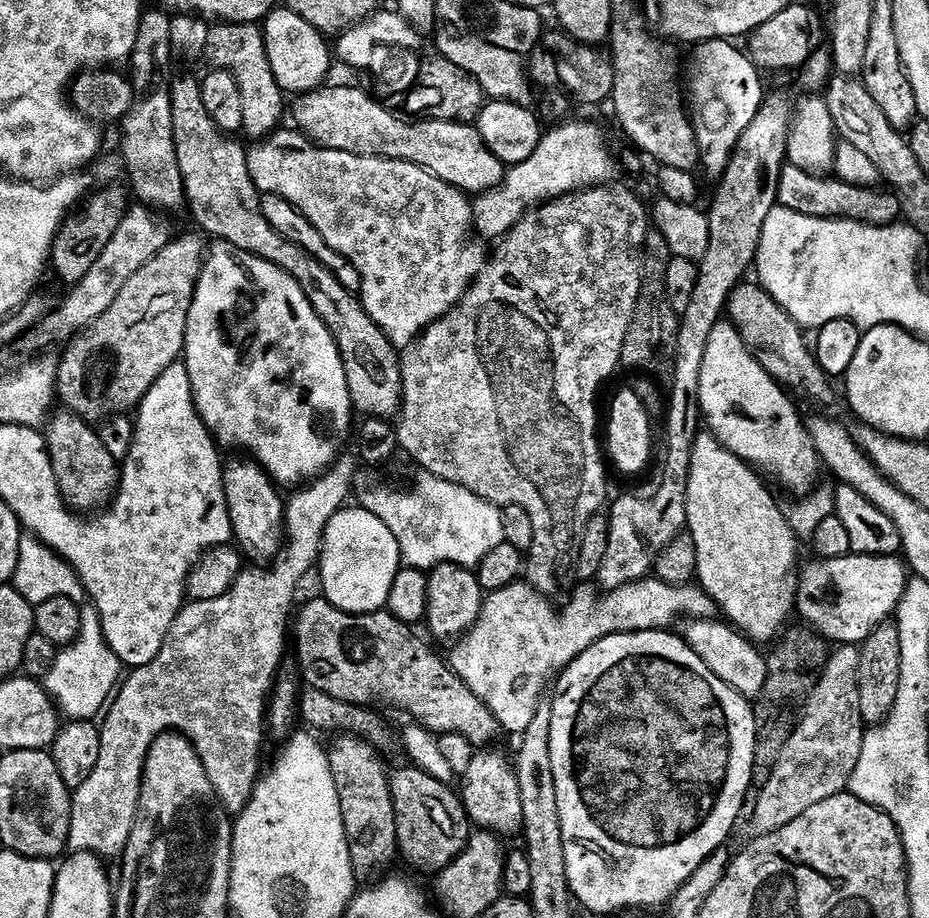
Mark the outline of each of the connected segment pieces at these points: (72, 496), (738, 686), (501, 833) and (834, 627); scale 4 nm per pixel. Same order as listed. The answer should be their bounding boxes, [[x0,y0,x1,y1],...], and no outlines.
[[46,410,121,514],[682,619,768,701],[458,750,523,838],[794,554,910,646]]

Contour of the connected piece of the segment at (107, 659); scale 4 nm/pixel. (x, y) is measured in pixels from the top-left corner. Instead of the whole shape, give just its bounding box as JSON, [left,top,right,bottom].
[46,606,122,719]

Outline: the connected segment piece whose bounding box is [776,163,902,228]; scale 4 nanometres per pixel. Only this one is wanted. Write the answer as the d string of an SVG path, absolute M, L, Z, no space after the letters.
M785 163L784 169L780 172L776 199L779 207L789 208L798 214L806 214L810 218L857 220L860 224L881 228L897 223L901 219L902 213L900 199L891 191L880 191L876 188L850 186L846 182L829 178L827 175L806 174L806 170L798 170L798 166Z

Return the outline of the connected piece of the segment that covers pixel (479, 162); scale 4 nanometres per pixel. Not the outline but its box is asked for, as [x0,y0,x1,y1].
[290,87,505,194]

